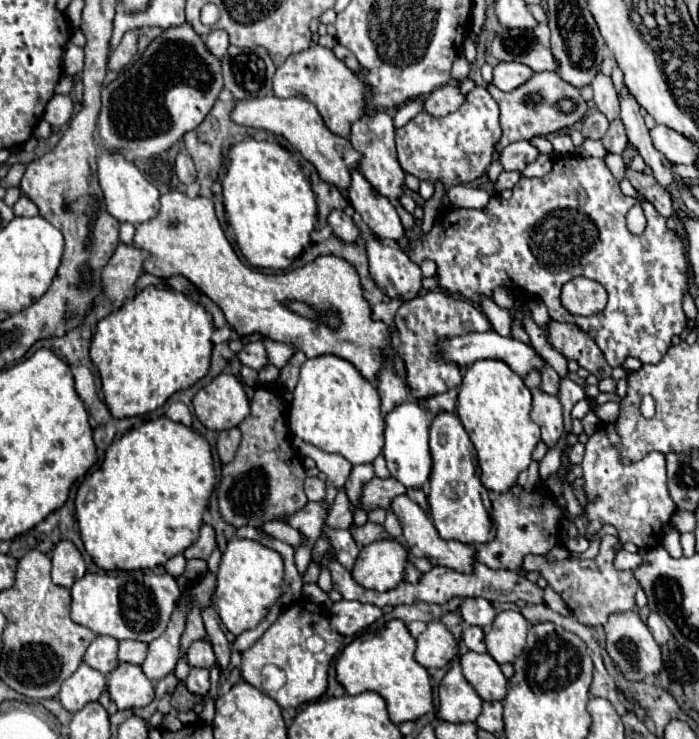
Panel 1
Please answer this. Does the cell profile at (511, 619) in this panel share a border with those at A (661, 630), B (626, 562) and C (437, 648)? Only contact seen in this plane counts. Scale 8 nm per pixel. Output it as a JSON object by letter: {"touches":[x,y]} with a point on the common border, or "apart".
{"A":"apart","B":"apart","C":"apart"}

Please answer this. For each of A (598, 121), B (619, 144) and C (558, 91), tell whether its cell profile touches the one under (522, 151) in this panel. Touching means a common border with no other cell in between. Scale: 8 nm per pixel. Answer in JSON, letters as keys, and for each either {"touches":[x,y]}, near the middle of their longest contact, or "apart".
{"A":"apart","B":"apart","C":{"touches":[514,142]}}

